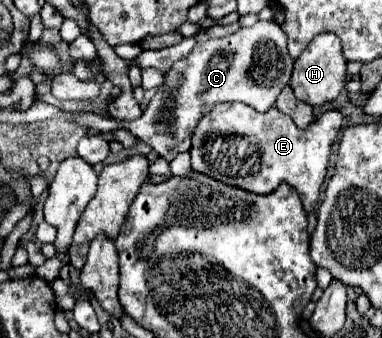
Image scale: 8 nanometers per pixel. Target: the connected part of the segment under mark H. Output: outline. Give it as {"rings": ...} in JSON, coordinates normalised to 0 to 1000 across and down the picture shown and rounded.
{"rings":[[[838,101],[806,130],[806,142],[785,160],[785,172],[770,183],[770,213],[759,231],[759,254],[770,266],[770,284],[812,314],[843,314],[853,302],[869,302],[890,266],[906,249],[906,178],[895,160],[890,112],[869,101]]]}

